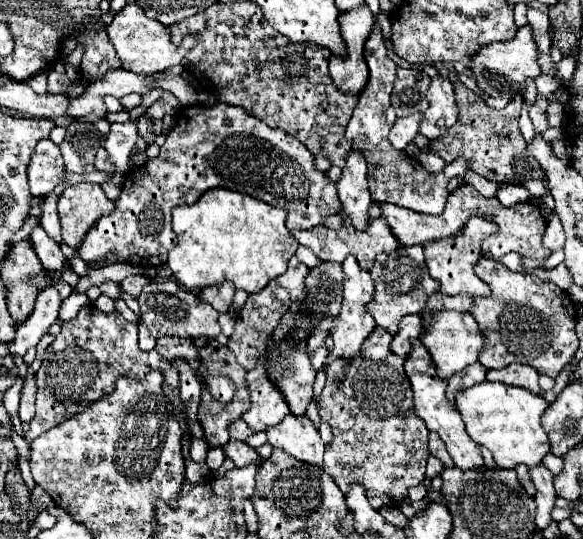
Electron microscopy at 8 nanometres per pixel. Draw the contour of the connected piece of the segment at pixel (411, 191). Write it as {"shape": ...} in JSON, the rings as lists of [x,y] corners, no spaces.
{"shape":[[[373,28],[371,36],[365,42],[365,62],[369,66],[369,84],[365,84],[365,88],[359,94],[359,104],[353,110],[353,116],[347,124],[347,138],[353,142],[353,150],[361,152],[367,160],[367,180],[369,180],[371,196],[373,200],[389,202],[401,208],[409,208],[413,212],[441,214],[445,208],[445,200],[449,196],[447,182],[453,176],[463,178],[463,174],[469,170],[465,164],[465,158],[451,162],[439,174],[429,174],[415,158],[407,156],[405,152],[395,150],[391,142],[387,140],[387,134],[397,118],[389,102],[397,64],[387,56],[385,38],[379,28]]]}

